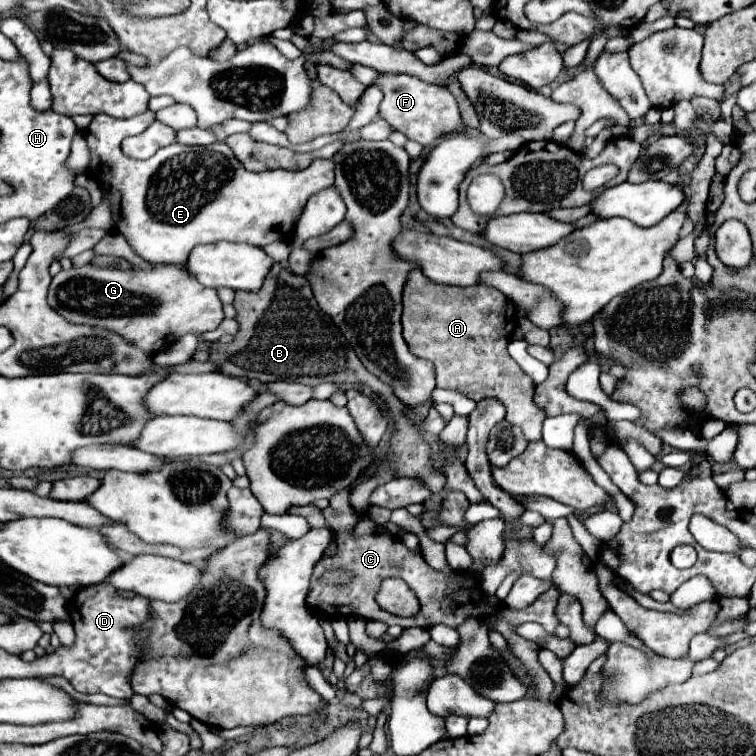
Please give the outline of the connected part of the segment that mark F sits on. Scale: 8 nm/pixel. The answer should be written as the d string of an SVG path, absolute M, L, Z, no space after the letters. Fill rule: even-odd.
M380 75L374 81L374 85L378 85L384 91L384 99L380 105L382 119L386 119L390 125L394 125L396 131L404 133L408 139L418 141L424 147L432 145L438 137L456 131L460 133L466 129L458 111L458 103L446 87L420 81L412 75Z

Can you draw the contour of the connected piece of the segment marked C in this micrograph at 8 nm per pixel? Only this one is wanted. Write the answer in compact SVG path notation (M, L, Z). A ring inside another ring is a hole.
M342 489L340 493L336 493L330 499L330 507L324 509L324 517L328 521L328 529L332 531L332 543L328 545L328 549L324 551L324 557L316 563L314 567L314 575L312 575L312 583L310 583L310 593L308 593L308 605L328 617L340 617L340 615L362 615L370 621L384 621L386 625L400 625L400 627L422 627L422 629L430 629L438 623L448 625L452 629L456 629L458 625L462 625L468 617L502 617L502 621L510 621L510 625L514 625L514 629L526 621L534 621L538 625L544 627L544 631L548 635L554 635L556 627L558 627L558 617L556 617L556 603L560 597L560 589L552 587L546 593L542 593L530 607L526 609L510 609L506 605L498 605L492 607L486 601L486 595L480 591L482 587L478 585L478 575L468 573L468 571L458 571L458 591L448 593L448 585L450 585L450 577L442 571L432 569L420 551L410 551L402 541L394 541L394 537L390 535L382 535L382 533L372 533L372 535L364 535L364 537L352 537L350 531L358 521L358 515L352 511L350 501L348 501L350 489ZM330 569L346 569L352 573L352 583L350 589L348 585L344 587L332 587L332 585L324 585L320 583L322 575ZM384 577L400 577L404 579L412 591L416 593L418 601L420 601L420 611L414 617L398 617L392 615L384 609L378 607L378 603L374 601L374 595L378 591L378 585Z

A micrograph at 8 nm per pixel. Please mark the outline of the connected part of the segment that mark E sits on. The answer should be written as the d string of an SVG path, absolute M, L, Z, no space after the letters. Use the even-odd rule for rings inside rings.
M152 111L140 113L140 115L130 117L130 119L116 119L116 117L110 117L110 115L96 115L96 117L92 119L88 131L86 131L86 141L88 141L90 153L92 153L92 165L90 165L90 171L92 171L94 177L98 177L98 179L104 183L102 189L104 189L104 195L110 199L110 203L116 205L116 209L120 209L120 219L116 221L116 231L120 231L120 233L128 239L128 243L134 247L134 251L136 251L142 259L146 259L148 263L152 263L152 265L164 265L164 263L178 263L178 265L184 265L184 263L188 261L190 251L192 251L196 245L202 245L202 243L236 241L236 243L250 243L250 245L262 245L262 247L264 247L264 245L270 245L270 243L274 243L274 241L284 241L284 237L286 237L284 231L288 231L288 233L294 231L294 225L296 225L300 213L304 211L306 201L308 201L314 193L318 193L318 191L322 191L322 189L334 185L334 173L332 173L332 171L334 171L334 163L332 163L330 159L316 159L316 161L312 161L310 167L306 167L306 169L302 169L302 171L294 171L294 173L284 171L284 169L252 173L252 171L246 171L244 165L242 165L240 161L236 161L232 149L230 149L226 143L214 143L214 147L168 145L168 147L164 147L162 151L156 151L150 159L144 159L144 161L126 157L126 155L122 153L122 149L120 149L122 139L124 139L124 137L130 137L130 135L134 135L134 133L142 133L152 121L154 121L154 113L152 113Z

